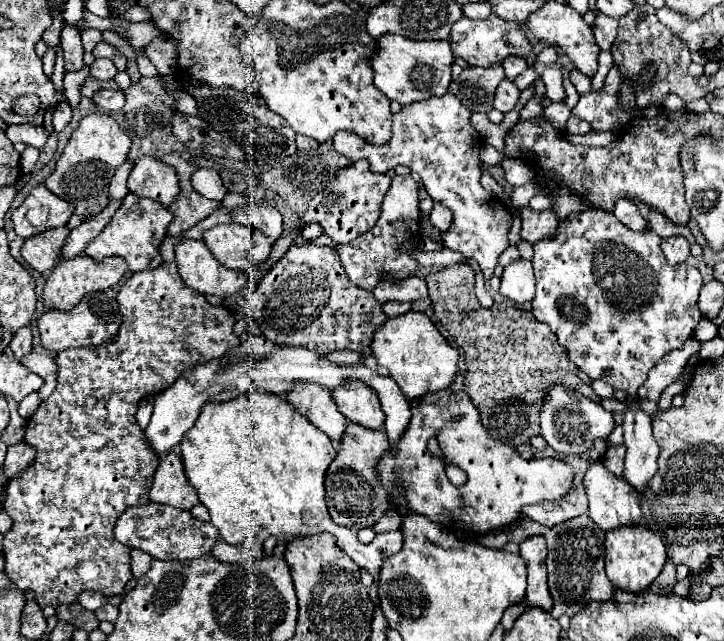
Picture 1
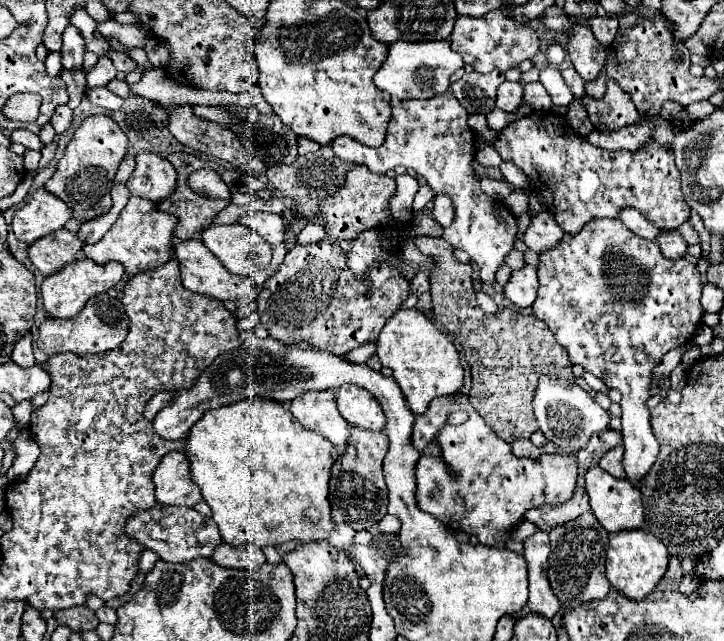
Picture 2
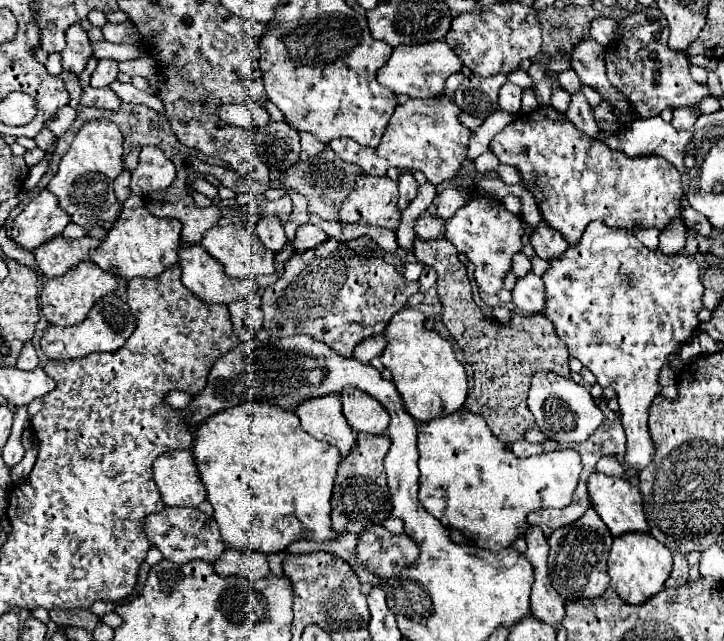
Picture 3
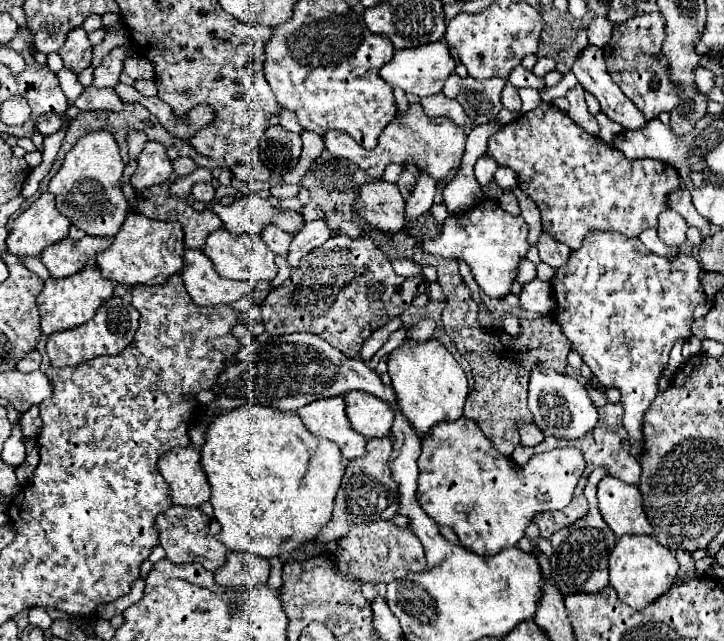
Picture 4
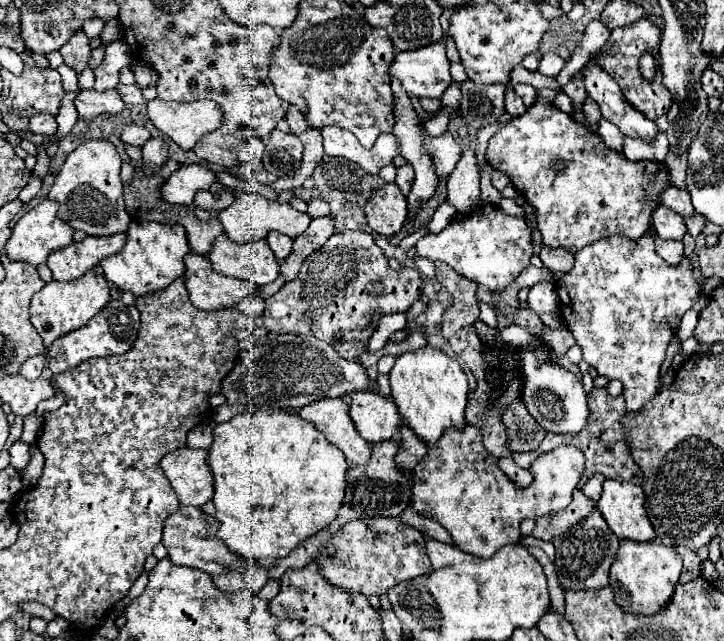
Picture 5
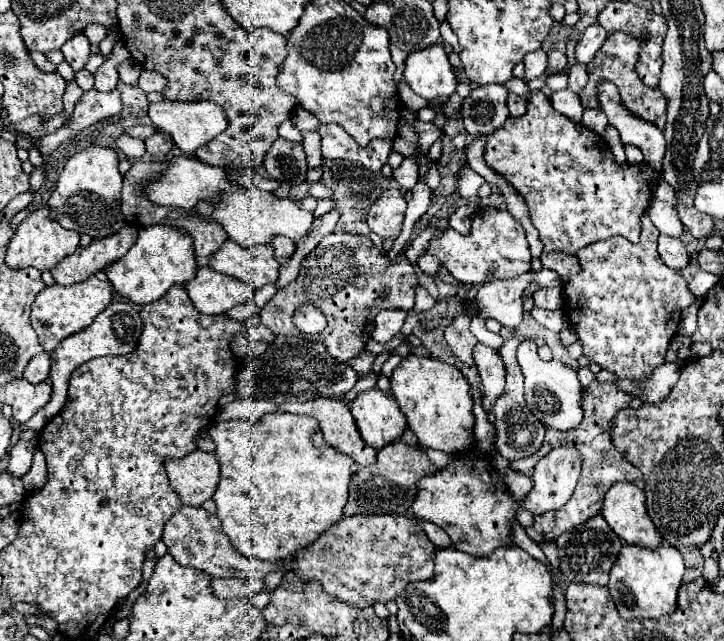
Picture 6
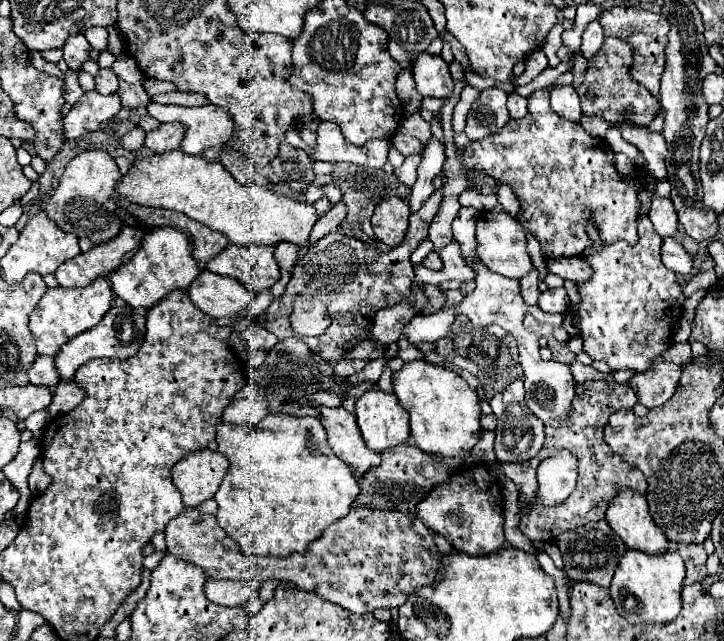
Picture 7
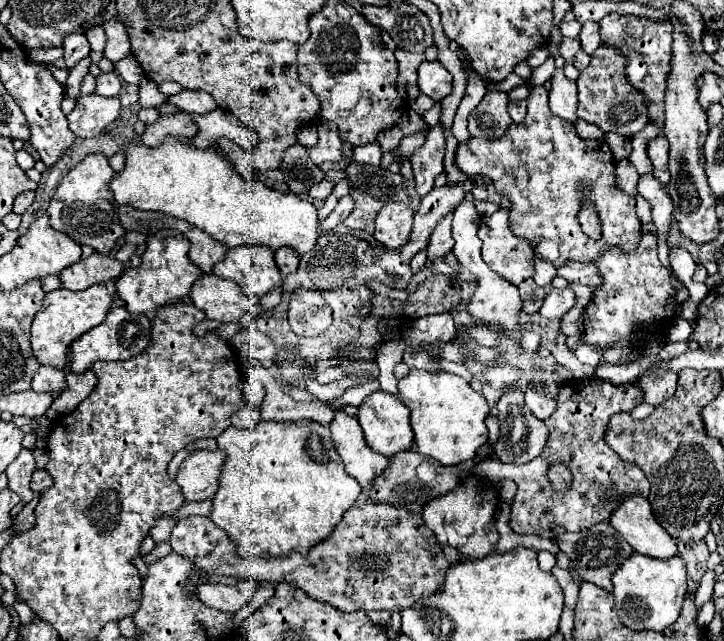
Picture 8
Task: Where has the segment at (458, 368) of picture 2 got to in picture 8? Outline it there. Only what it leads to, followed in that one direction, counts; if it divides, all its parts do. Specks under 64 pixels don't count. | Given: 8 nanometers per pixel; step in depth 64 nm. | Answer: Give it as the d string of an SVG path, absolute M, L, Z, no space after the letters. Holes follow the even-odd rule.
M410 370L410 374L398 380L400 400L410 410L410 422L414 430L414 442L420 454L438 460L442 466L456 466L460 462L472 460L476 450L488 442L488 428L484 424L486 416L490 414L490 406L480 392L474 392L464 378L458 378L450 372L424 372L424 370Z

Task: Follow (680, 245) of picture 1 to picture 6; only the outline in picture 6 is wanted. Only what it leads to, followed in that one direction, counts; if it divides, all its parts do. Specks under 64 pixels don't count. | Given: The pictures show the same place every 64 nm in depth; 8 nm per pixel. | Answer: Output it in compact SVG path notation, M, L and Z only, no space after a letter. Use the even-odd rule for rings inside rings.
M652 200L652 204L648 206L648 216L652 220L652 224L658 228L660 234L668 234L668 236L680 236L684 226L678 218L678 212L672 204L668 202L660 202L660 200Z

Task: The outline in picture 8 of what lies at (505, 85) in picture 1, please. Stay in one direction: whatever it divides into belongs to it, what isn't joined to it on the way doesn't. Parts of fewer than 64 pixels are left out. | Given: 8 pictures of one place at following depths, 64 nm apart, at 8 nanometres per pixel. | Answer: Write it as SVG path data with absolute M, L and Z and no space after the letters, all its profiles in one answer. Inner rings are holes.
M514 100L508 104L508 112L510 112L510 118L514 122L522 122L524 116L526 116L526 100Z

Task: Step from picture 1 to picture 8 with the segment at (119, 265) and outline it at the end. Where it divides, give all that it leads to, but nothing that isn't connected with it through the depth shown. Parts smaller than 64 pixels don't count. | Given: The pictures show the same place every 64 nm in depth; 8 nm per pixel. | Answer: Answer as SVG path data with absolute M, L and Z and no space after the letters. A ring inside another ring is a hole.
M96 284L82 292L72 292L66 288L52 290L44 296L42 308L38 310L34 324L32 324L32 350L40 364L48 364L68 372L68 350L74 340L78 340L84 332L92 330L100 322L104 322L108 310L112 306L112 298L106 292L104 284Z

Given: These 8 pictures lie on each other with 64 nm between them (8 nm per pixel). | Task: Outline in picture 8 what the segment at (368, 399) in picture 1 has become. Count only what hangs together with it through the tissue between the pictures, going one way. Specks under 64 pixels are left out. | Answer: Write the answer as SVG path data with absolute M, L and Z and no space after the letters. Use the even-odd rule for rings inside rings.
M374 392L370 394L362 406L358 408L358 422L366 434L366 442L372 450L384 454L386 458L394 456L394 452L410 450L412 448L412 426L410 426L410 412L402 404L402 400L388 392Z

